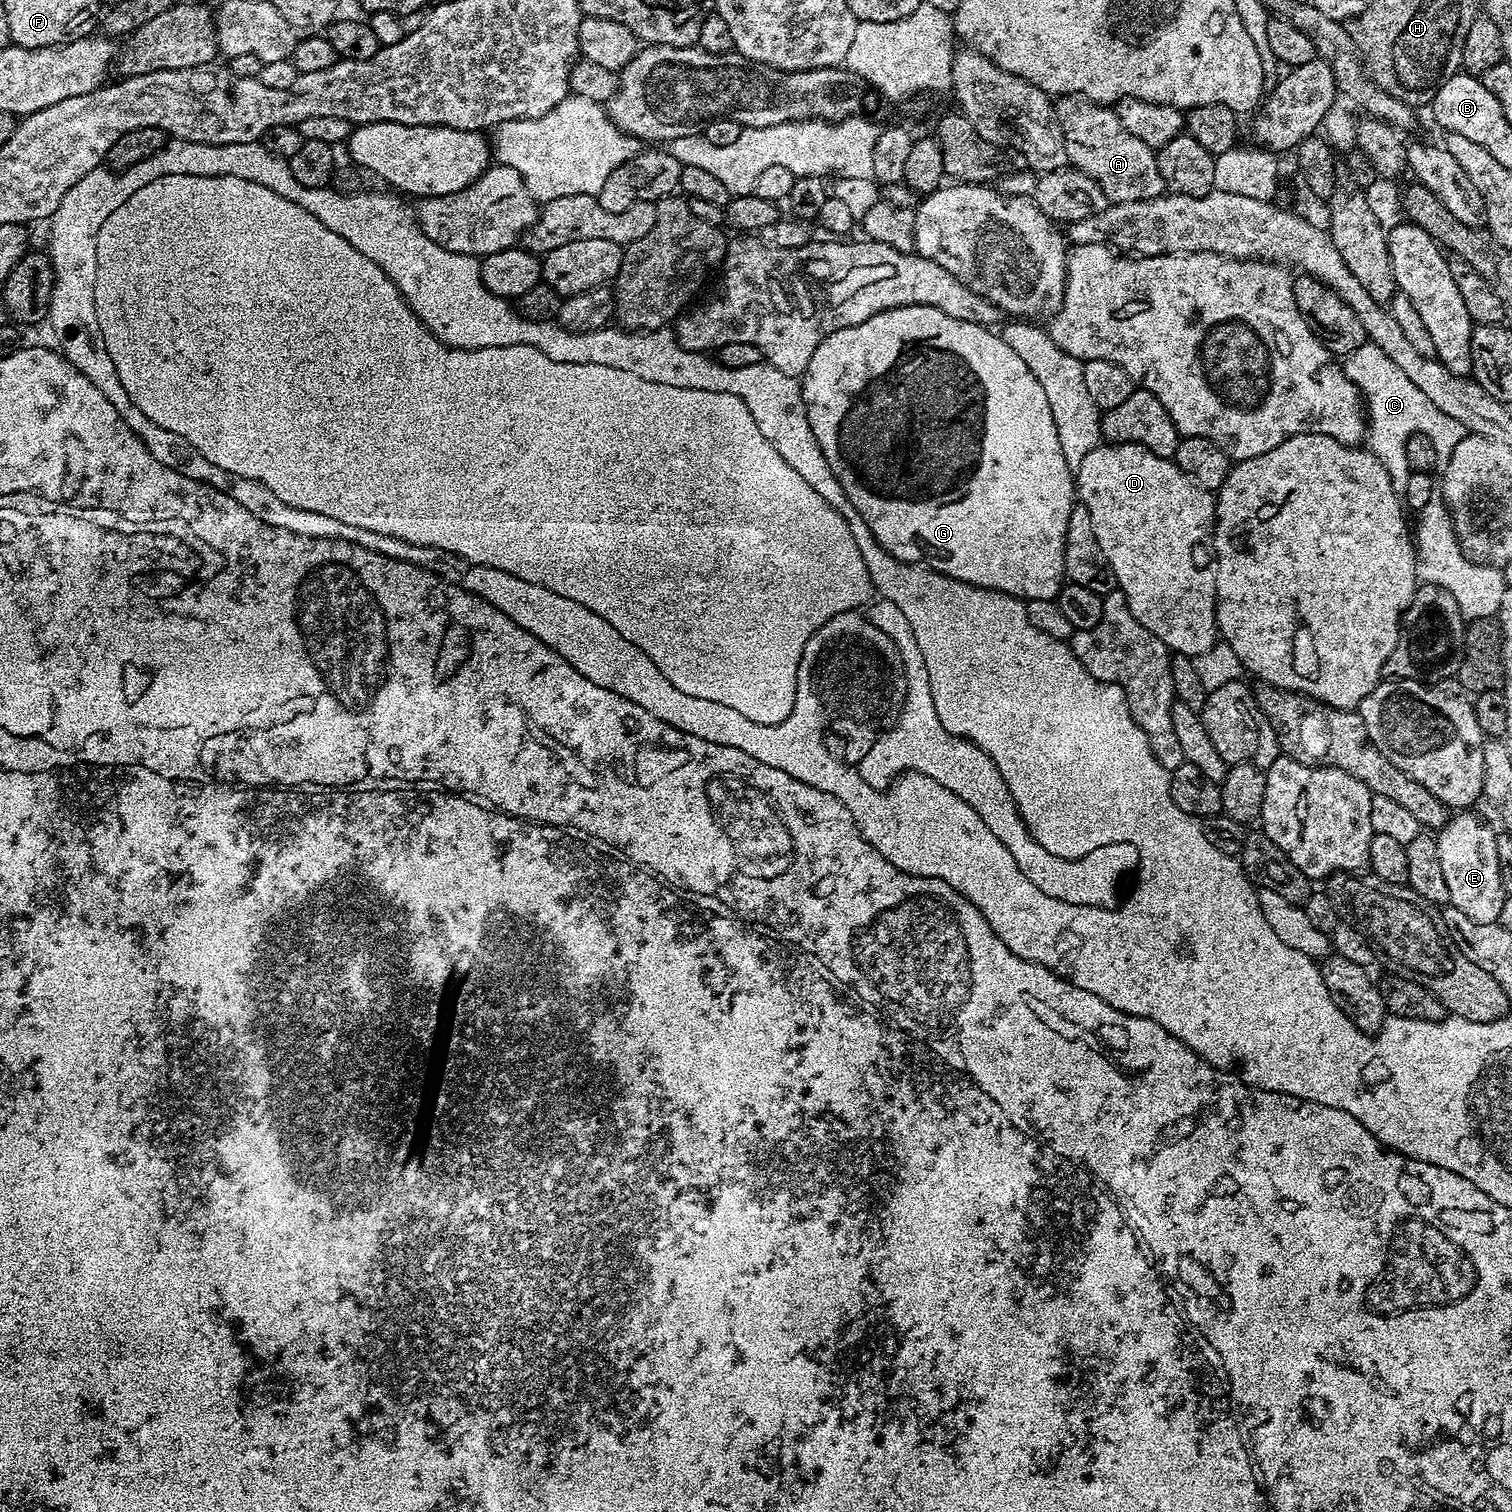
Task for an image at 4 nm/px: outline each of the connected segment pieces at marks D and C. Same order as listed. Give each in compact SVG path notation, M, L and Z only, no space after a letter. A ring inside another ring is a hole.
M1101 442L1097 448L1090 450L1090 454L1086 454L1086 458L1082 458L1082 466L1075 468L1074 483L1079 503L1084 504L1086 511L1090 514L1090 522L1094 526L1094 534L1098 537L1098 546L1102 546L1102 554L1106 554L1111 568L1114 570L1116 587L1119 592L1126 594L1126 602L1130 606L1134 618L1138 618L1138 622L1142 622L1142 626L1146 626L1146 630L1150 630L1155 636L1162 638L1162 642L1173 653L1195 658L1209 652L1218 642L1218 629L1216 627L1216 574L1211 567L1199 568L1196 565L1196 547L1203 540L1205 543L1209 539L1216 523L1215 495L1209 489L1198 486L1198 482L1194 482L1194 478L1190 478L1190 474L1186 474L1176 465L1175 459L1159 456L1137 444L1109 444Z
M1371 342L1358 346L1349 356L1343 357L1342 367L1346 378L1359 390L1366 409L1366 447L1386 466L1394 490L1403 493L1406 490L1406 478L1410 471L1406 462L1406 442L1411 436L1429 436L1437 459L1447 460L1464 437L1463 429L1454 428L1452 420L1378 350Z

